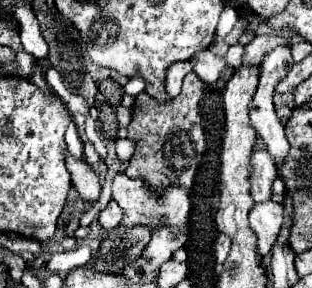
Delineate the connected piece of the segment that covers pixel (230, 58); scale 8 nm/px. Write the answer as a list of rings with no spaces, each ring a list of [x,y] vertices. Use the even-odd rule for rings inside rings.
[[[234,44],[228,48],[228,52],[224,54],[224,66],[228,68],[240,68],[242,66],[242,46],[240,44]]]

